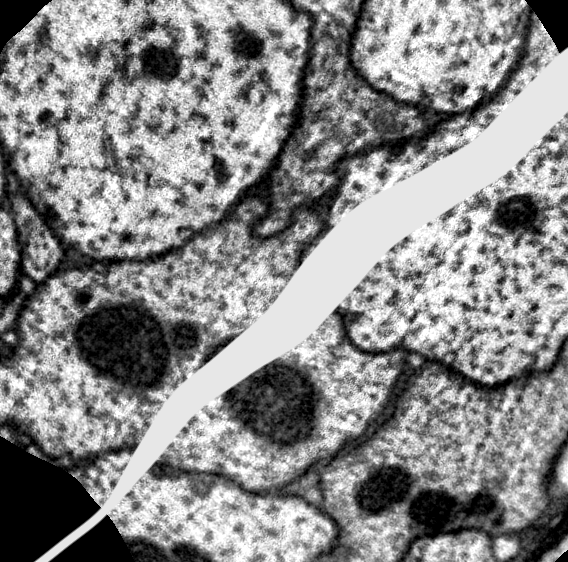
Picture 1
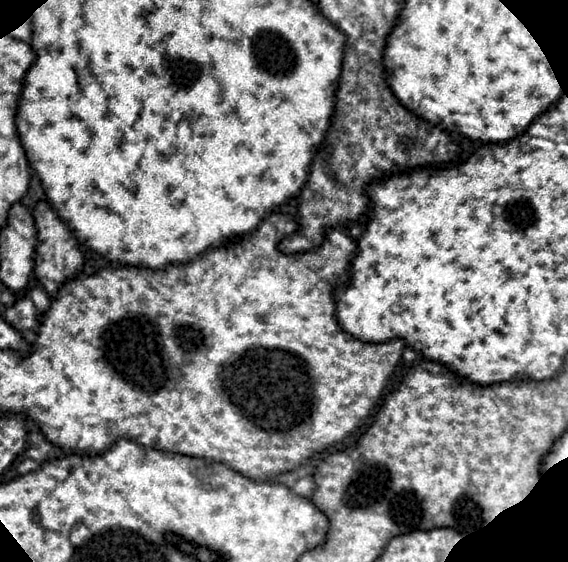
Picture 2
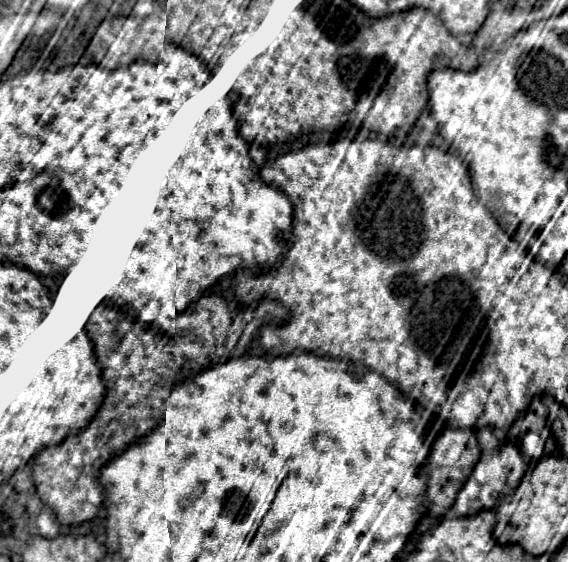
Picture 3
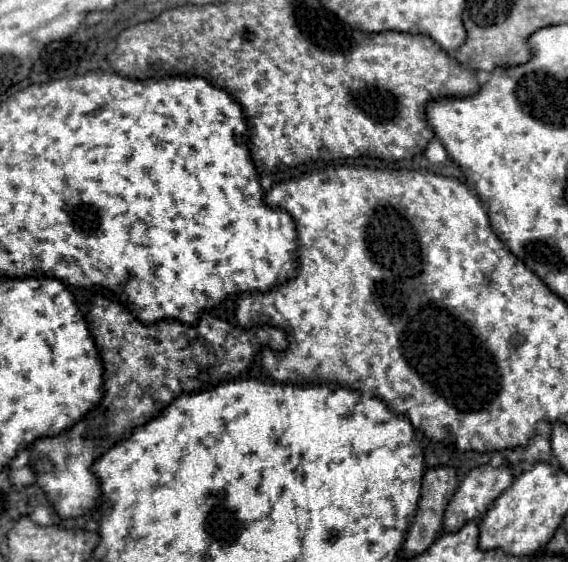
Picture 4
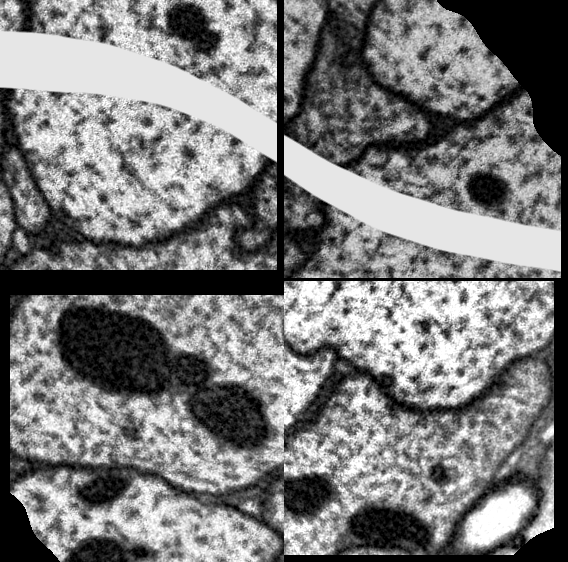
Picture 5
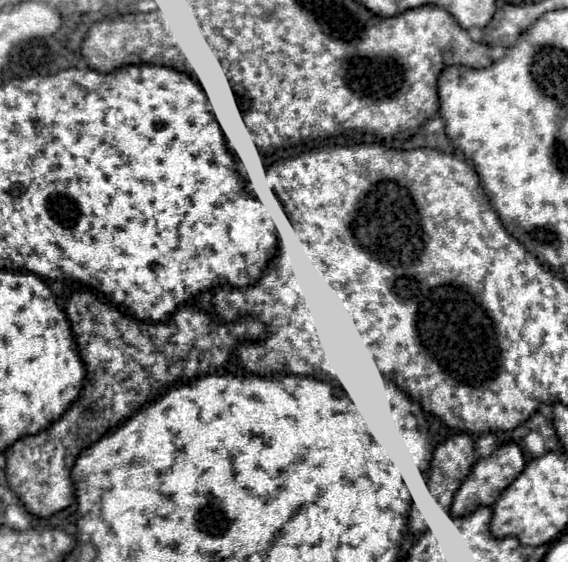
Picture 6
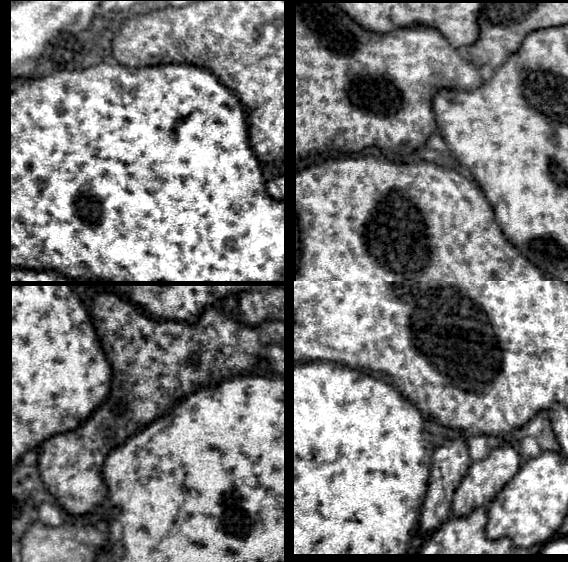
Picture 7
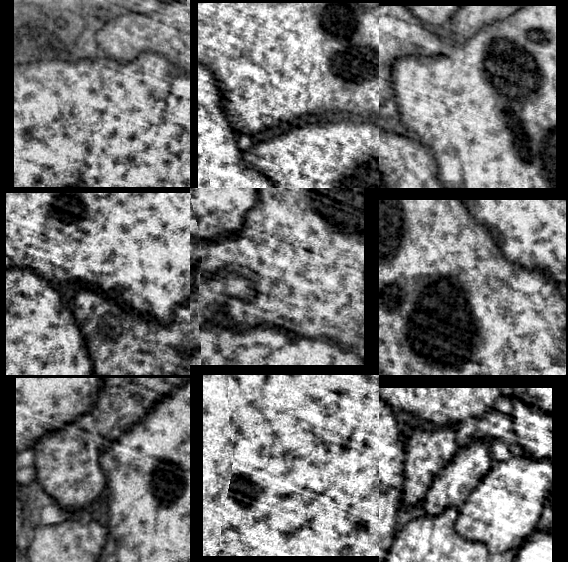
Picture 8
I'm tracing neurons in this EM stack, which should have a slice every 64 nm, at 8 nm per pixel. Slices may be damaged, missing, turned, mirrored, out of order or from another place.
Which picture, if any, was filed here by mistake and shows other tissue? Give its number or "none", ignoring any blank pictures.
none

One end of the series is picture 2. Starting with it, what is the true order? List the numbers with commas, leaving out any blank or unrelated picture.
2, 8, 1, 3, 6, 7, 5, 4

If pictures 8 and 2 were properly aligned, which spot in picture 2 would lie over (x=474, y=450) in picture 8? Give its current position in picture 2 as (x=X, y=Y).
(x=19, y=280)

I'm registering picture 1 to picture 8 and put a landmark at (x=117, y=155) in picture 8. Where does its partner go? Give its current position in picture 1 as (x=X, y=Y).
(x=520, y=270)

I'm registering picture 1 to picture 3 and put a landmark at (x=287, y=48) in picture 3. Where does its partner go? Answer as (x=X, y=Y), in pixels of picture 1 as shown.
(x=452, y=456)

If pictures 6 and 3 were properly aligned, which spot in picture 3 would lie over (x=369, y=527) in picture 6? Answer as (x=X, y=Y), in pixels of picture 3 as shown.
(x=376, y=515)

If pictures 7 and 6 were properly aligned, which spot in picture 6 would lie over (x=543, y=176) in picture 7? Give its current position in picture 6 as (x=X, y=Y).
(x=549, y=164)

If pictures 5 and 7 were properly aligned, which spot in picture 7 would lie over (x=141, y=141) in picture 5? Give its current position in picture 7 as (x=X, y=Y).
(x=312, y=466)

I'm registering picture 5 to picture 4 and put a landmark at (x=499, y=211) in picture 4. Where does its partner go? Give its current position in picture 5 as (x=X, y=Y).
(x=160, y=493)

